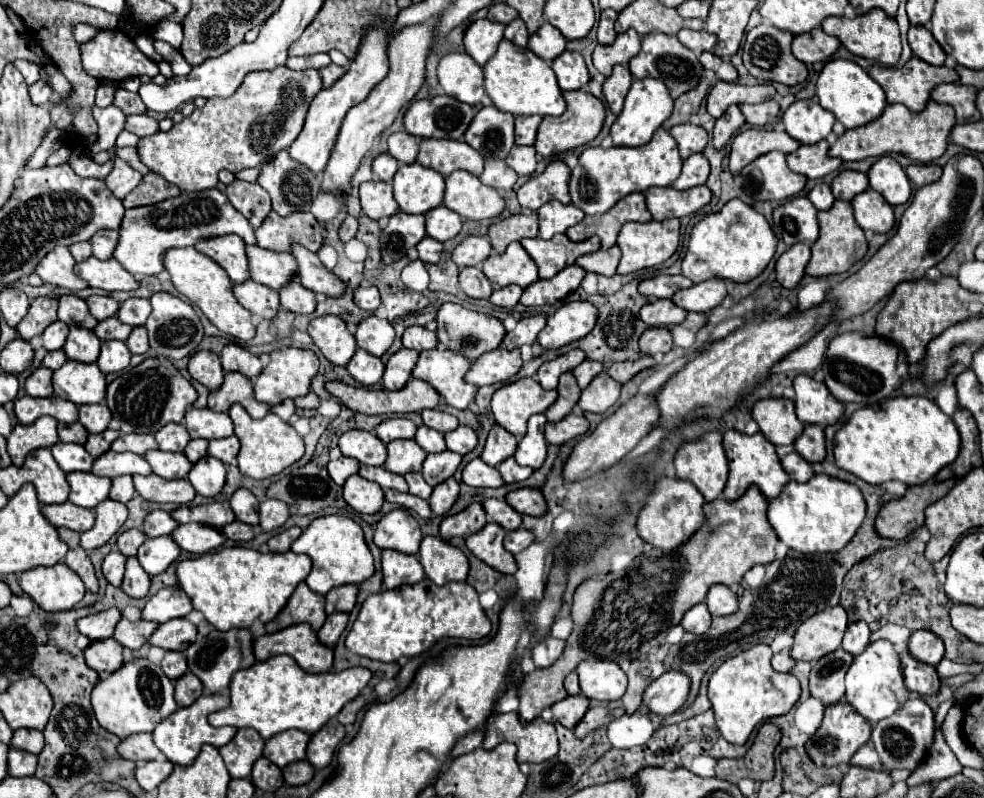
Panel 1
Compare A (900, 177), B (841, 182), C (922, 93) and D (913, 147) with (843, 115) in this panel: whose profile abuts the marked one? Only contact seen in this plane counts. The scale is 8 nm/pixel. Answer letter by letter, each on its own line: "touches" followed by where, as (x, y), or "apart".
A: apart
B: apart
C: touches (879, 86)
D: touches (869, 121)

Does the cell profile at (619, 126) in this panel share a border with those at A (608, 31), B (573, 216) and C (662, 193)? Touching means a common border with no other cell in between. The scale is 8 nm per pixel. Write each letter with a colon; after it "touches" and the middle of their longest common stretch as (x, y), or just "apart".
A: apart
B: apart
C: apart

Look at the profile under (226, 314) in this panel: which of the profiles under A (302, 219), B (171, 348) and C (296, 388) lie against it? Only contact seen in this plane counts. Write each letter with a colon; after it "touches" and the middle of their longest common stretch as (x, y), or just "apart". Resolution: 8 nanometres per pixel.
A: apart
B: touches (190, 302)
C: apart

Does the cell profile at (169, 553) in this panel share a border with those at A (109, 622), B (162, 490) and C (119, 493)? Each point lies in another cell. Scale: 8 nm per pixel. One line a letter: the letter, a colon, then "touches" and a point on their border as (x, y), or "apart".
A: apart
B: apart
C: apart

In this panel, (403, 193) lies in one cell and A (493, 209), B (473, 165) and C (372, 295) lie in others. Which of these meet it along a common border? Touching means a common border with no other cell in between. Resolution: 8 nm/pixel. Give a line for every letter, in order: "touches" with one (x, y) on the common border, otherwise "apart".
A: touches (444, 190)
B: touches (431, 168)
C: apart

